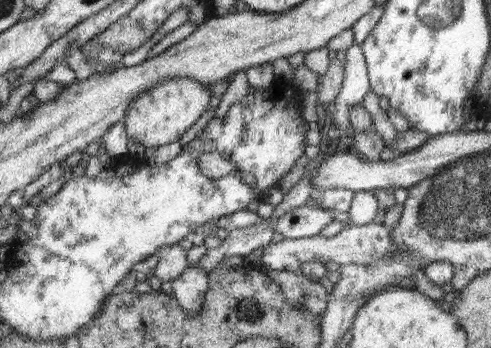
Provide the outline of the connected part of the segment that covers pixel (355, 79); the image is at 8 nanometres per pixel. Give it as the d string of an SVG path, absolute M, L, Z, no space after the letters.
M354 43L347 50L345 67L343 67L343 83L335 98L336 110L328 123L344 133L351 129L350 114L355 104L362 104L364 96L370 91L369 74L361 44Z

